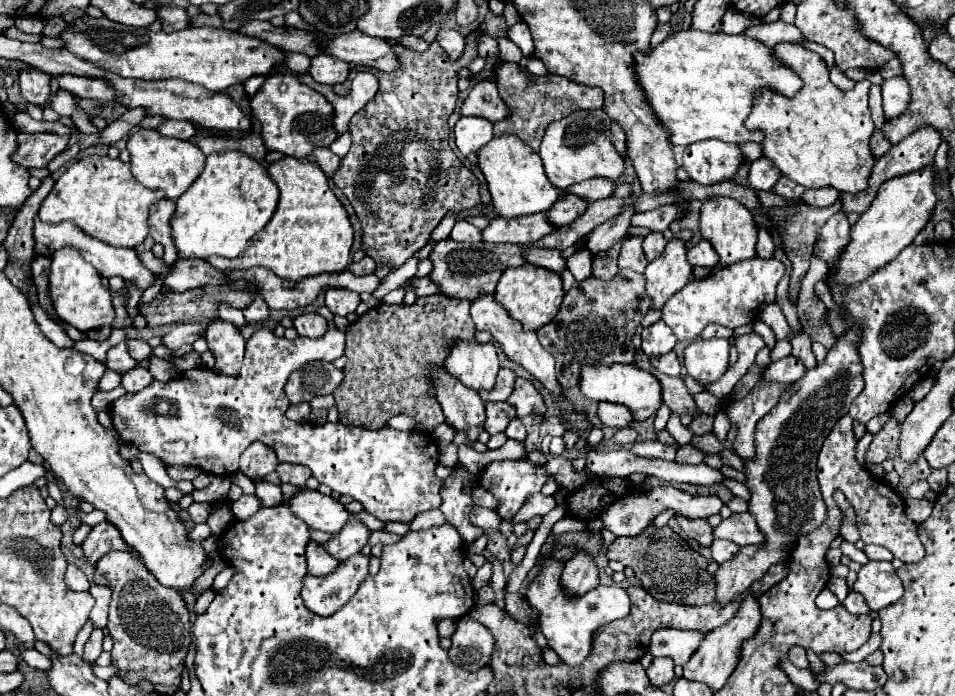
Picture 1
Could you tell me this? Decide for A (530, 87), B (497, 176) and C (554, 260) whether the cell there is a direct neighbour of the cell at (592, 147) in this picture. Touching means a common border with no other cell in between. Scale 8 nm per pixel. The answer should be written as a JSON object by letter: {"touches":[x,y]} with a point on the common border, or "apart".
{"A":{"touches":[561,118]},"B":{"touches":[546,175]},"C":"apart"}

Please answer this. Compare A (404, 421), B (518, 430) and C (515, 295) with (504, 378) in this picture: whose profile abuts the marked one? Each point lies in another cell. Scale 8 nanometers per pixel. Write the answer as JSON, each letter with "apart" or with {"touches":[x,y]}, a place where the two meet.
{"A":"apart","B":"apart","C":"apart"}

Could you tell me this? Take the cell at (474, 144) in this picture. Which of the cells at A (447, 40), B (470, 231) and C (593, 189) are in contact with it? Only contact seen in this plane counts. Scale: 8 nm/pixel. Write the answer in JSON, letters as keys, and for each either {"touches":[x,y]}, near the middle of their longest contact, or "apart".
{"A":"apart","B":"apart","C":"apart"}

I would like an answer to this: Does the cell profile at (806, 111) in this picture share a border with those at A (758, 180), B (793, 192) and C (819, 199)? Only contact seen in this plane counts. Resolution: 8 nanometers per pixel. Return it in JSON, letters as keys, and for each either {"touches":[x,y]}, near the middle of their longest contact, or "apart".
{"A":{"touches":[773,163]},"B":{"touches":[794,181]},"C":{"touches":[826,185]}}

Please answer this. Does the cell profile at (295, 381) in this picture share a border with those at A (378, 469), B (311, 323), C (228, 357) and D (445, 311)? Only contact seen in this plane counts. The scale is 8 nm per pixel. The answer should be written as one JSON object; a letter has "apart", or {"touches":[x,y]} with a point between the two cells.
{"A":{"touches":[298,369]},"B":"apart","C":"apart","D":{"touches":[340,383]}}

